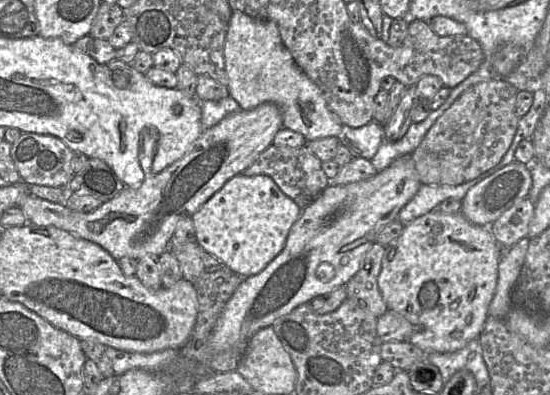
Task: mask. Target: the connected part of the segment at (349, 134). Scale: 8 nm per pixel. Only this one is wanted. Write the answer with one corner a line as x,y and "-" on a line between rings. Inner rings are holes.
374,119
358,128
343,125
337,137
353,157
371,160
383,142
383,126

